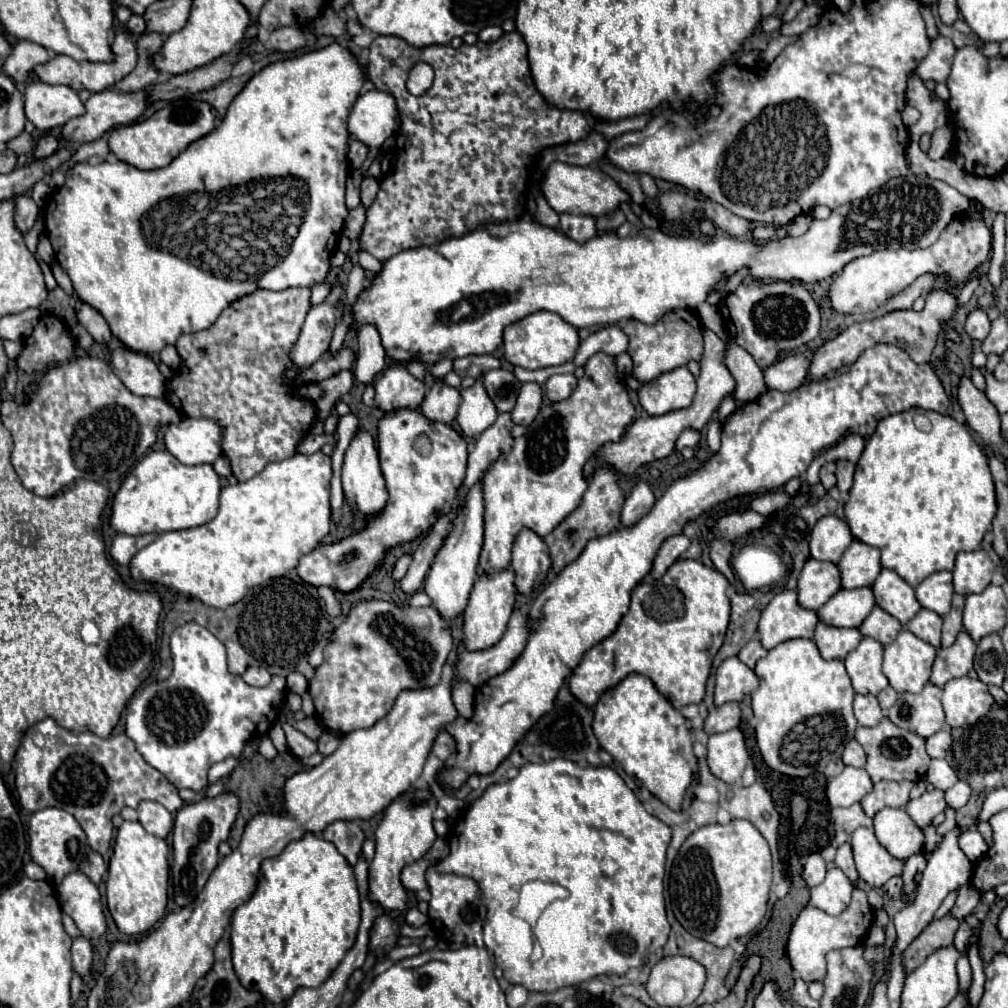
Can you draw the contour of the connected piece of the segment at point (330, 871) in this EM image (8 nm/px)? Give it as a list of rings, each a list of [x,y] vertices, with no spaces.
[[[305,834],[305,838],[291,842],[281,856],[265,860],[261,874],[257,892],[233,914],[231,958],[235,974],[239,974],[239,982],[243,982],[247,990],[259,992],[271,1004],[281,1004],[289,1000],[297,988],[321,986],[335,972],[335,966],[339,966],[347,950],[355,944],[361,922],[361,908],[357,908],[361,898],[347,860],[331,842],[315,834]]]

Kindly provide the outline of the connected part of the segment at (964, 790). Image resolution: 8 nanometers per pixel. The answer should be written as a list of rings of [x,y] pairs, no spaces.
[[[959,780],[953,788],[949,788],[947,792],[945,792],[945,800],[947,800],[947,806],[951,806],[951,808],[961,808],[961,806],[965,806],[967,804],[967,800],[969,800],[969,796],[971,796],[971,786],[969,786],[969,782],[965,782],[965,780]]]

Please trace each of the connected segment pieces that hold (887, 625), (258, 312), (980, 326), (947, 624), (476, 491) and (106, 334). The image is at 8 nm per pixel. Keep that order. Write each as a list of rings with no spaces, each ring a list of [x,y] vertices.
[[[875,606],[875,608],[871,610],[871,614],[865,618],[865,622],[863,622],[861,628],[859,628],[859,632],[861,632],[863,636],[875,638],[875,640],[881,642],[883,646],[891,644],[901,630],[903,630],[903,624],[901,624],[895,616],[887,614],[887,612],[885,612],[883,608],[879,608],[879,606]]]
[[[259,288],[231,302],[211,328],[181,336],[177,340],[177,350],[183,356],[183,364],[179,374],[167,382],[167,400],[191,418],[209,418],[221,426],[221,450],[229,458],[233,476],[239,482],[257,476],[271,462],[291,458],[299,440],[307,434],[315,420],[315,404],[293,396],[291,386],[283,380],[283,370],[291,366],[289,348],[297,340],[299,328],[311,306],[309,296],[309,288],[287,288],[279,292]]]
[[[975,308],[973,312],[969,312],[967,320],[965,320],[965,332],[975,338],[975,340],[985,340],[985,336],[989,334],[991,328],[991,320],[987,318],[985,310]]]
[[[955,594],[951,612],[947,616],[943,616],[943,640],[941,640],[943,648],[949,648],[955,642],[957,634],[963,630],[963,622],[961,622],[963,606],[965,606],[965,596]]]
[[[477,482],[469,490],[465,504],[459,516],[455,518],[455,526],[445,538],[445,544],[441,546],[441,550],[437,552],[423,584],[427,596],[431,598],[435,610],[443,620],[455,620],[465,610],[467,598],[477,580],[477,560],[479,560],[481,546],[483,546],[483,492],[481,492],[481,482]]]
[[[81,304],[79,312],[77,312],[77,320],[95,338],[95,342],[103,344],[103,342],[111,340],[111,330],[109,330],[105,318],[95,308],[91,308],[89,304]]]

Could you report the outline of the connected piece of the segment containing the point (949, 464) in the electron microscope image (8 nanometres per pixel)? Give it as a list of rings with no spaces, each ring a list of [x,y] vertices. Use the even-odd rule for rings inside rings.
[[[905,410],[905,412],[891,414],[891,416],[879,421],[875,434],[867,440],[867,446],[865,446],[865,450],[863,450],[859,462],[857,462],[855,482],[853,482],[853,488],[849,490],[849,502],[845,504],[845,518],[847,518],[847,524],[851,528],[853,538],[857,538],[857,540],[861,540],[869,546],[879,548],[881,550],[881,566],[889,568],[889,570],[895,570],[907,584],[911,584],[915,588],[919,582],[923,582],[923,578],[927,578],[933,572],[953,570],[957,552],[963,552],[963,550],[969,552],[969,550],[977,550],[981,546],[981,540],[983,540],[985,532],[991,528],[991,522],[995,518],[995,484],[991,482],[991,470],[987,466],[987,456],[981,450],[981,446],[973,440],[973,436],[971,436],[971,432],[967,430],[965,424],[955,422],[951,416],[929,410],[927,418],[931,420],[933,428],[929,432],[921,432],[913,424],[913,414],[915,414],[915,410]]]

